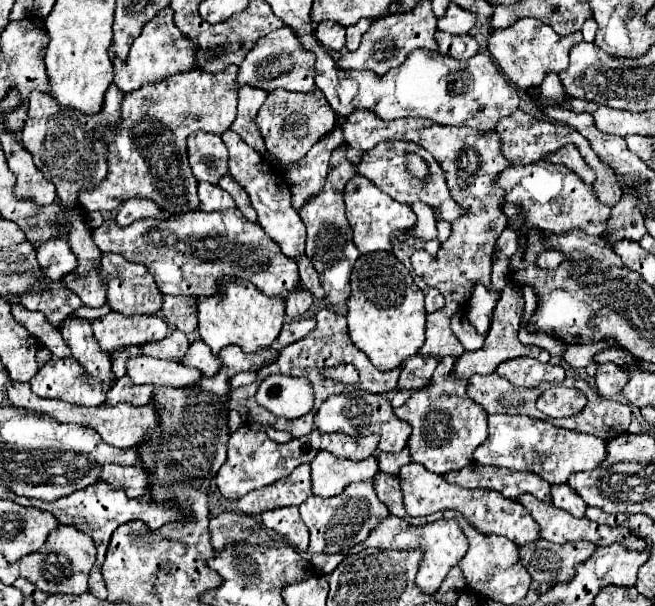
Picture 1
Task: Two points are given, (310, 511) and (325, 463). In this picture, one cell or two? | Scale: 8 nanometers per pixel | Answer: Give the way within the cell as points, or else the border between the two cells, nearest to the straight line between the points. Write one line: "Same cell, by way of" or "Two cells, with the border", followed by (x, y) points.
Two cells, with the border (313, 495), (322, 496), (323, 498), (336, 496), (339, 495), (346, 487), (348, 487), (349, 484), (365, 481), (368, 479), (373, 479)

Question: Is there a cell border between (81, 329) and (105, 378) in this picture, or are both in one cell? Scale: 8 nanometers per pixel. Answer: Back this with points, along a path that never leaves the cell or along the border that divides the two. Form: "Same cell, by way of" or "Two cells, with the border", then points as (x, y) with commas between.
Same cell, by way of (84, 356), (101, 363)

